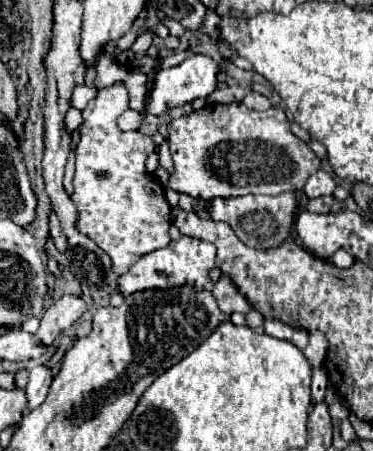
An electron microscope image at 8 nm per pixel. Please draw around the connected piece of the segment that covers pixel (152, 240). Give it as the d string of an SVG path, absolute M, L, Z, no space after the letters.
M117 83L97 91L97 97L83 109L79 143L75 147L75 191L71 195L79 213L75 221L77 229L91 237L111 257L115 275L127 273L143 255L171 241L171 213L163 197L163 187L145 171L145 159L155 149L155 143L139 131L123 133L117 129L117 117L129 107L127 103L127 89Z

